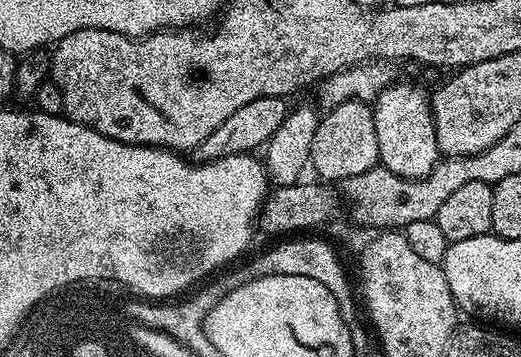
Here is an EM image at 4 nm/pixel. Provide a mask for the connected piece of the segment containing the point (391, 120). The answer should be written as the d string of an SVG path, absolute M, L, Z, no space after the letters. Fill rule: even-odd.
M406 82L390 86L372 103L376 124L378 160L388 172L405 178L423 178L440 160L434 117L430 115L430 94L422 86Z

